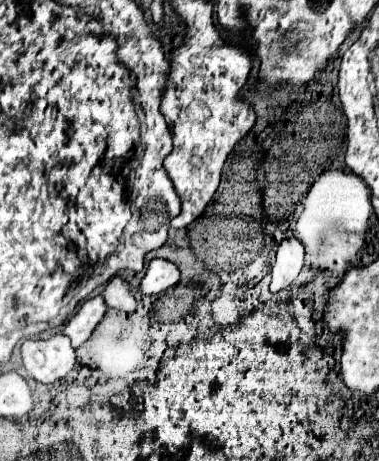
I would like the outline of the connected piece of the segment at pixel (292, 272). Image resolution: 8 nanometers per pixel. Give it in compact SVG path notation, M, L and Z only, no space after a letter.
M284 238L276 252L276 262L272 266L270 292L280 292L290 286L304 266L304 246L296 238Z

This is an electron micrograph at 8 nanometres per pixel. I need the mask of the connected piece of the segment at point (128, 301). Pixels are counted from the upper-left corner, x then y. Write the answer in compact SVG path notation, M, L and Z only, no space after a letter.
M120 276L112 278L106 288L102 290L102 298L108 308L116 308L122 312L134 312L136 310L136 300L130 290L130 284L124 282Z

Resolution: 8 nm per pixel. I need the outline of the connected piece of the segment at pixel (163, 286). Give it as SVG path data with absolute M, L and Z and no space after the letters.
M154 258L148 264L148 270L140 282L140 294L144 294L144 296L160 294L160 292L168 290L170 286L174 286L178 280L180 280L178 266L174 266L172 262L164 260L164 258Z

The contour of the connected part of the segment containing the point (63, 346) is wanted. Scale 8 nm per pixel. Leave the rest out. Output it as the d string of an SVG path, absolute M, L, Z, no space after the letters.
M56 334L48 340L26 340L20 356L28 378L40 384L62 380L76 364L76 352L64 334Z

